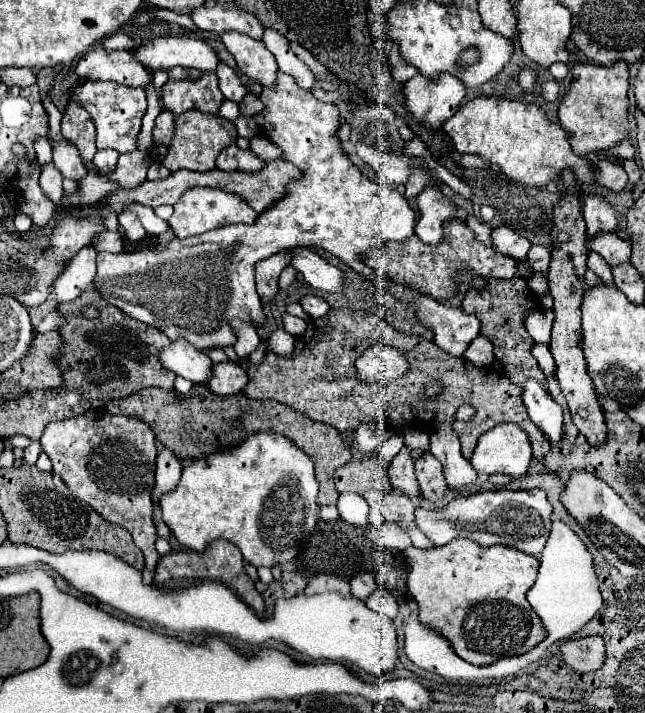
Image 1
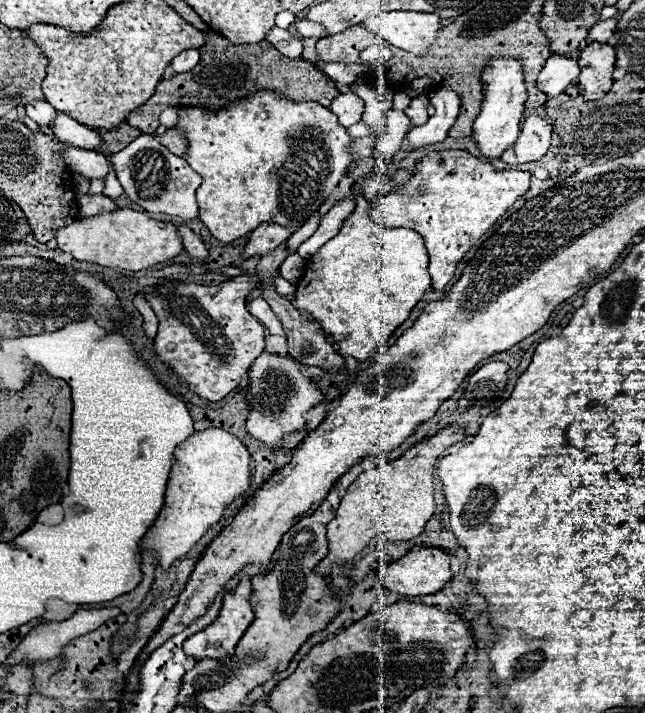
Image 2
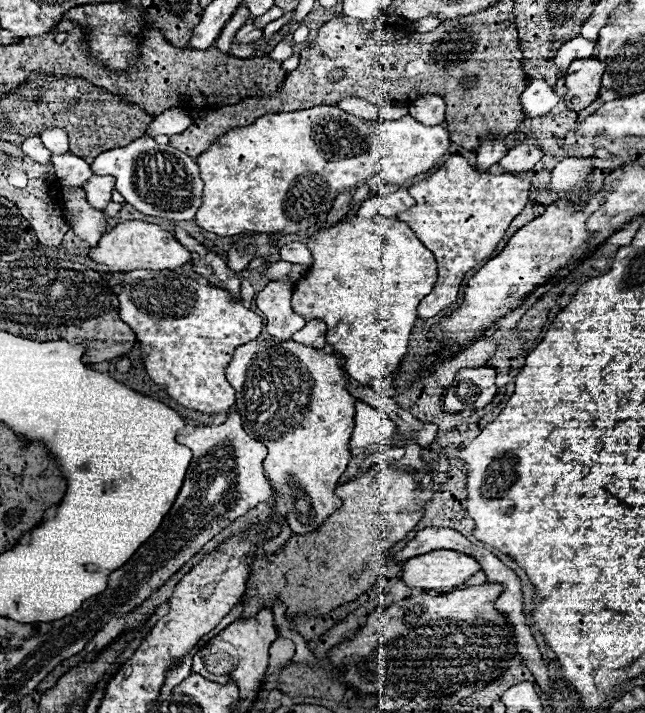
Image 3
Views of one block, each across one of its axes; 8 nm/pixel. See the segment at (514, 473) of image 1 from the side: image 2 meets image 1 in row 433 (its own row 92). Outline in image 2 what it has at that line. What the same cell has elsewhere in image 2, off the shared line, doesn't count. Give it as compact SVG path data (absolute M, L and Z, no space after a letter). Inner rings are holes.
M494 58L490 66L482 74L486 98L482 102L482 110L474 122L474 142L484 158L500 158L504 150L508 150L520 136L520 120L524 116L526 102L526 86L522 78L522 68L518 60L512 58Z

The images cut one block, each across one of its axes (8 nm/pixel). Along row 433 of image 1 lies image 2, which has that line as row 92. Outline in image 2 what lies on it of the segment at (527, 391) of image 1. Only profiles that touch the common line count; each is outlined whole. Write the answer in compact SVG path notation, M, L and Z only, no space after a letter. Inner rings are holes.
M550 56L546 64L542 66L538 74L538 88L548 96L556 98L560 96L572 82L578 78L578 62L576 58L566 58L566 56Z

